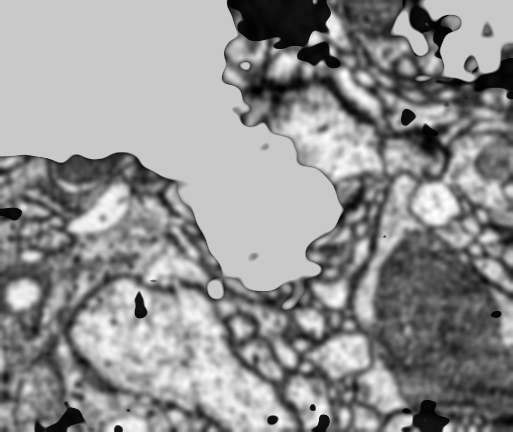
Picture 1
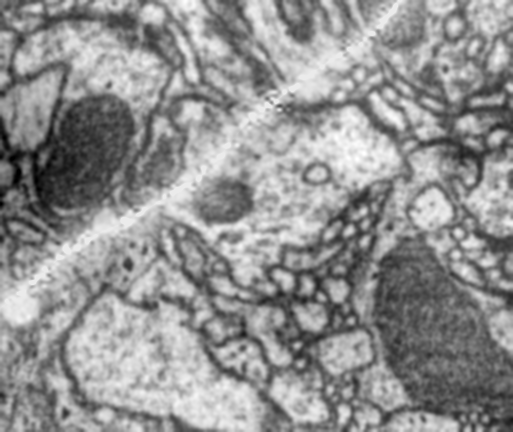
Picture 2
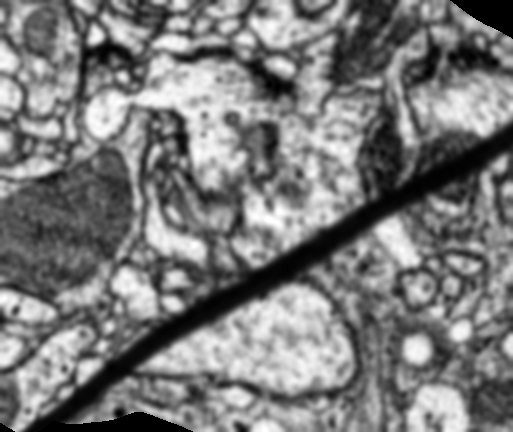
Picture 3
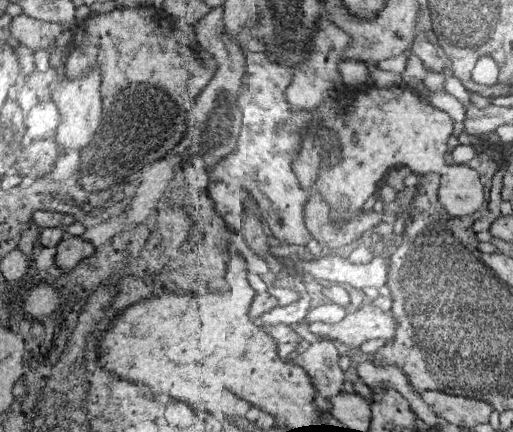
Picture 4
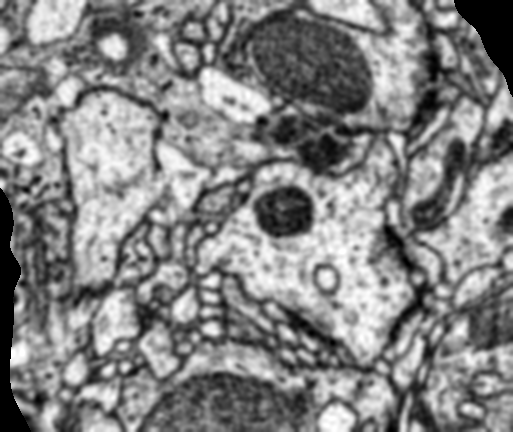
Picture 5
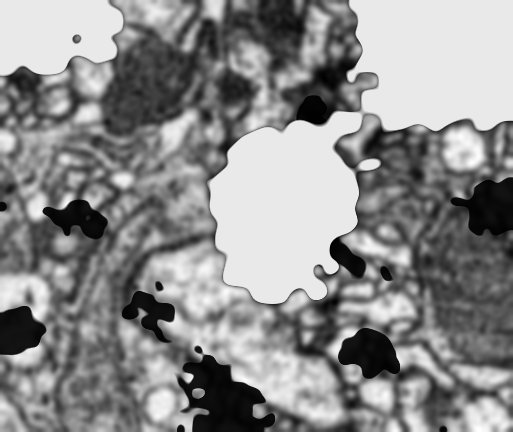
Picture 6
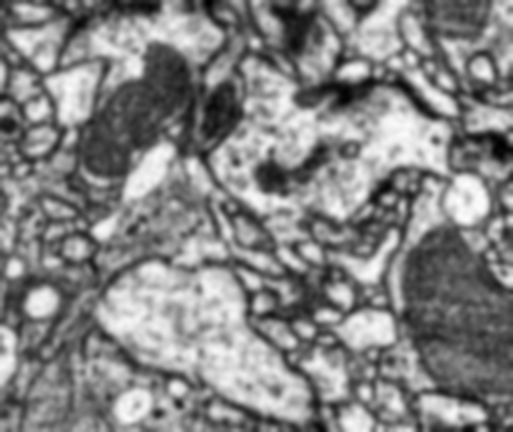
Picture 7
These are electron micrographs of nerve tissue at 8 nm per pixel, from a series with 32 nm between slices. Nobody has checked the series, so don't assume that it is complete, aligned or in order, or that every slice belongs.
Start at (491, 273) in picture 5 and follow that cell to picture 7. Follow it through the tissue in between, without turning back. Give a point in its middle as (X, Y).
(413, 30)

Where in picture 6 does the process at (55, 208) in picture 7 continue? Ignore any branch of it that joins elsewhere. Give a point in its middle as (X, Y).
(67, 159)

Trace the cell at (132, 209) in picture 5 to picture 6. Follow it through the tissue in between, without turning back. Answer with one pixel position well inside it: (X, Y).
(212, 295)

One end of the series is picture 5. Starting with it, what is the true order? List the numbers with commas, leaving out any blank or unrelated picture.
5, 2, 1, 7, 3, 4, 6

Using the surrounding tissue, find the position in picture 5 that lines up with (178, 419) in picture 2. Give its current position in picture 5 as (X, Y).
(74, 214)

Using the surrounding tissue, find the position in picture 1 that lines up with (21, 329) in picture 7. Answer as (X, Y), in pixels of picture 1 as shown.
(6, 321)

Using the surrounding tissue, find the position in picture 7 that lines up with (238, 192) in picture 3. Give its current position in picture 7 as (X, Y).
(312, 201)

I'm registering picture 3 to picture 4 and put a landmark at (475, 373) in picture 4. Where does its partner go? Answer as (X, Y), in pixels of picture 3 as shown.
(31, 264)

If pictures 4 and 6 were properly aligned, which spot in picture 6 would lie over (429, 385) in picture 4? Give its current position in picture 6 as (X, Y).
(451, 359)

